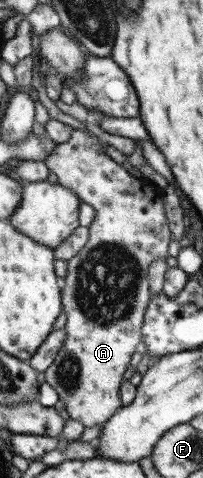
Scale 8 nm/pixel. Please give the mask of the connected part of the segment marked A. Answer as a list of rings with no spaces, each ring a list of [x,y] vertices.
[[[74,130],[72,137],[56,147],[46,159],[46,164],[60,184],[74,190],[84,203],[96,208],[96,217],[89,226],[90,239],[84,249],[68,261],[67,273],[61,282],[63,312],[67,316],[63,329],[67,339],[45,373],[45,381],[56,389],[68,415],[87,429],[105,426],[114,412],[124,405],[121,395],[124,383],[122,379],[128,371],[132,355],[140,351],[144,341],[141,330],[151,301],[148,269],[152,261],[166,259],[168,245],[168,229],[162,209],[162,188],[144,177],[130,175],[129,167],[116,163],[106,153],[106,149],[108,145],[92,132]]]

